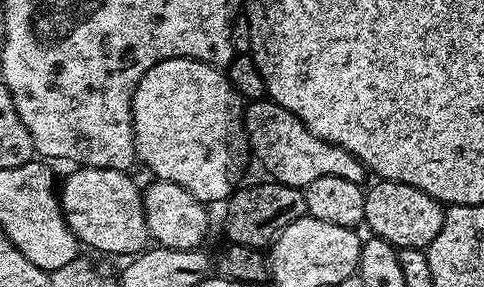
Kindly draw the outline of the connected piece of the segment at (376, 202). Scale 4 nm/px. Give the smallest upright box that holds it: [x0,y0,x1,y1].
[363,180,444,249]

